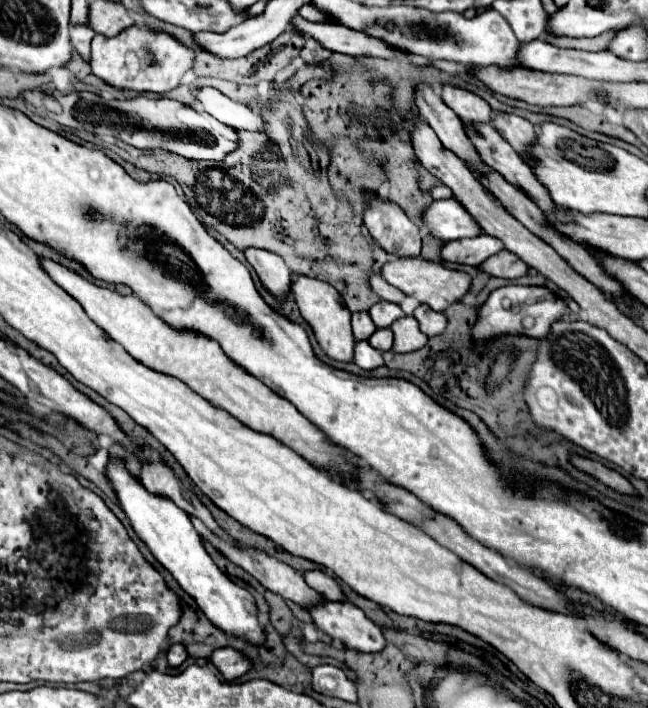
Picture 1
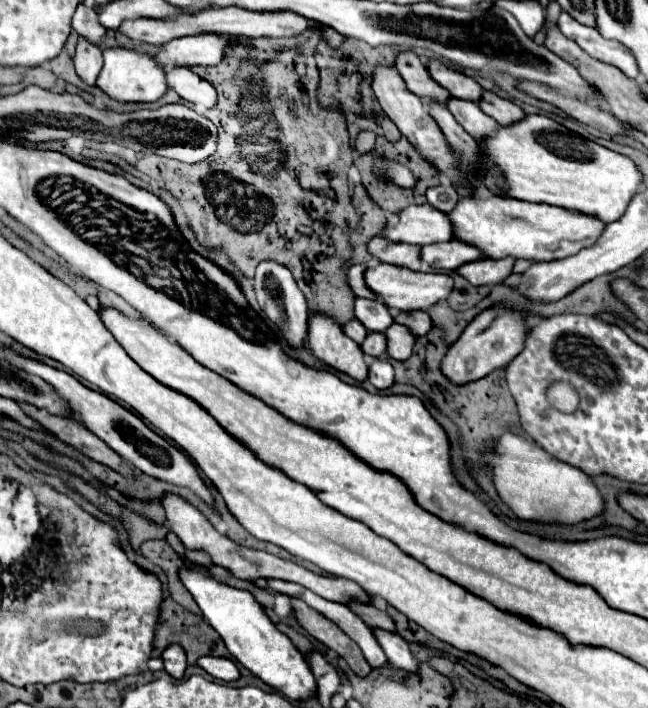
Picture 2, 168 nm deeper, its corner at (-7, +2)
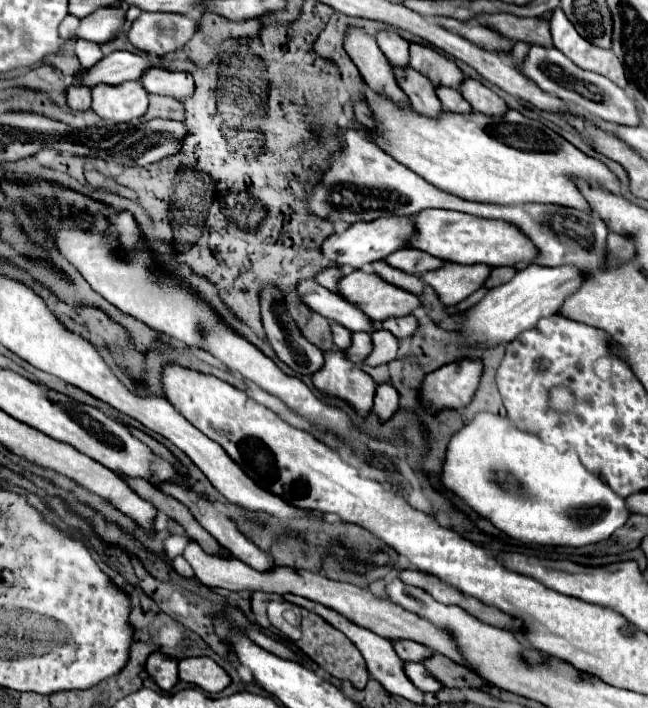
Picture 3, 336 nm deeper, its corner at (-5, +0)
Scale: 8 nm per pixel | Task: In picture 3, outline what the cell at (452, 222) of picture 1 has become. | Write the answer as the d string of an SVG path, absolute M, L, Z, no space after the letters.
M386 217L378 221L368 221L368 223L354 223L340 233L332 233L320 245L320 251L328 261L336 263L338 267L362 269L368 263L384 259L386 255L398 249L404 249L410 235L412 235L412 217Z

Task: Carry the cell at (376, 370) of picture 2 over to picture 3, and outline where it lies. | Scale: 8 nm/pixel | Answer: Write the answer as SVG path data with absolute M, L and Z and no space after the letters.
M390 383L378 385L376 389L376 397L374 397L374 413L378 415L378 419L384 423L388 421L398 409L398 395L394 393L394 387L390 387Z

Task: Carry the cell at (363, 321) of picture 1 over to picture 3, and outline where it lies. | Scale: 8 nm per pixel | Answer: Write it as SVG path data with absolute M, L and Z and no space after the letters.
M330 323L330 327L332 327L332 341L334 341L336 349L344 351L346 347L350 347L350 335L352 333L346 331L346 327L342 327L338 323Z

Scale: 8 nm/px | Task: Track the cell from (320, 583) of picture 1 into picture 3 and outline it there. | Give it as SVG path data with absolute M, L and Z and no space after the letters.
M402 641L402 643L392 643L392 645L394 645L394 649L396 649L396 653L398 653L398 657L402 661L422 663L422 661L432 657L432 651L428 647L422 647L418 643L414 643L414 641Z

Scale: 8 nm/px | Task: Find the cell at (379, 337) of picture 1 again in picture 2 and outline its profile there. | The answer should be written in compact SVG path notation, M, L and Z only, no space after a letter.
M368 333L368 337L362 343L362 351L370 357L380 357L386 353L386 345L388 339L384 337L384 333Z

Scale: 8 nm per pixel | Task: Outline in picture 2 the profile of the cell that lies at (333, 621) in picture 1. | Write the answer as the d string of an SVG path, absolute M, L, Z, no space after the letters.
M372 629L378 645L382 647L384 655L388 657L388 663L396 665L398 669L416 669L416 661L412 659L410 655L410 649L408 649L408 643L398 635L398 633L392 633L392 631L384 631L384 629Z

